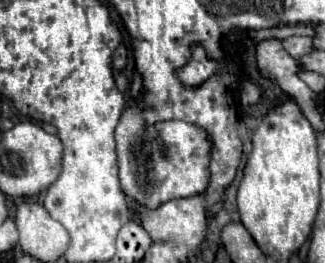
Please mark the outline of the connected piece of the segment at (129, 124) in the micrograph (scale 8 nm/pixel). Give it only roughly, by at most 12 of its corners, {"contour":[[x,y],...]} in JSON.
{"contour":[[124,108],[116,126],[122,192],[144,208],[204,194],[208,132],[148,124]]}

